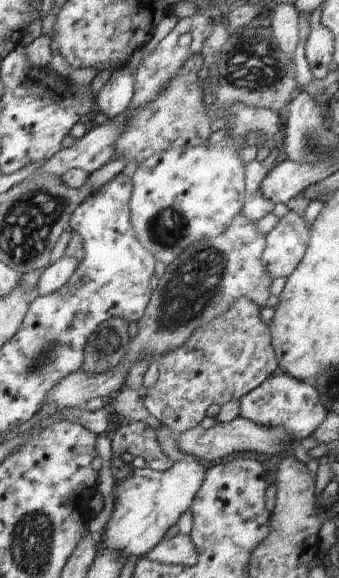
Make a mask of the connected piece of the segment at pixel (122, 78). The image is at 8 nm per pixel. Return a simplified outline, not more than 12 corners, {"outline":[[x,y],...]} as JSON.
{"outline":[[129,63],[94,94],[113,119],[130,107],[136,84]]}

